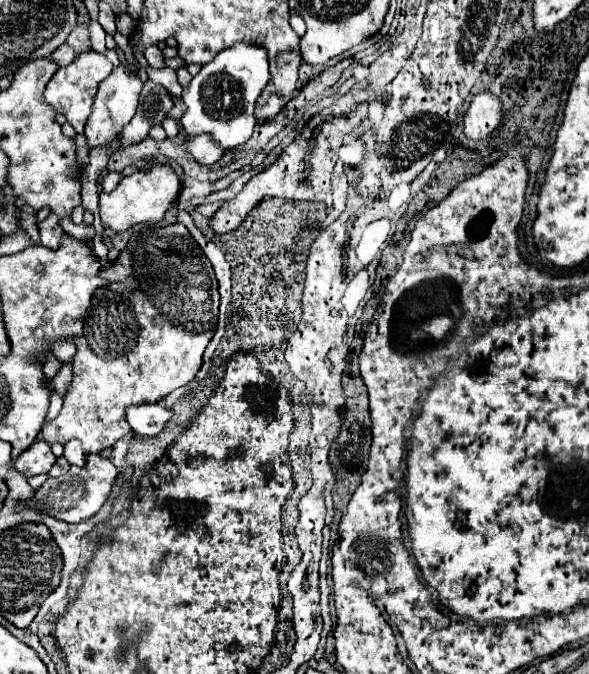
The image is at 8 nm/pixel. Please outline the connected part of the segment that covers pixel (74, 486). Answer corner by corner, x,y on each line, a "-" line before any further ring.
88,454
84,468
70,466
70,470
64,476
48,478
42,484
42,488
36,490
34,506
38,510
44,510
46,514
52,514
54,518
60,518
70,524
78,524
82,520
92,518
104,506
116,478
118,478
118,468
110,460
100,458
98,454

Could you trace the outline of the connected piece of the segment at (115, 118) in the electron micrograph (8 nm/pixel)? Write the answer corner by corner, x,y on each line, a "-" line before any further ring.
134,56
134,64
126,62
120,64
118,68
114,68
110,72
108,78
104,78
100,82
98,94
96,94
96,102
92,108
92,114
88,118
88,126
84,130
86,138
88,138
88,146
100,146
100,142
108,142
108,138
112,138
112,134
120,134
120,130
130,122
130,118
134,118
136,108
138,108
138,94
142,90
142,80
138,76
138,58

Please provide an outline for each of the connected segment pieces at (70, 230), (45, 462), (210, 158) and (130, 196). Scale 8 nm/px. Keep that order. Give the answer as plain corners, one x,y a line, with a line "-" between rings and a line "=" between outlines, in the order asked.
69,216
63,217
60,221
60,224
67,234
74,236
75,238
92,239
94,237
95,230
92,225
86,226
83,223
77,225
72,222
=
38,440
28,450
24,450
24,454
20,454
20,458
16,460
16,470
26,478
30,478
34,474
48,474
54,462
56,458
50,450
50,444
44,440
=
210,134
194,136
194,138
186,144
186,150
194,156
196,162
206,164
206,166
218,162
218,160
224,156
224,152
226,152
=
154,164
146,170
136,170
124,176
116,190
112,190
110,194
100,194
102,222
114,232
126,232
134,224
158,224
164,220
164,214
178,202
180,190
180,178
170,164

